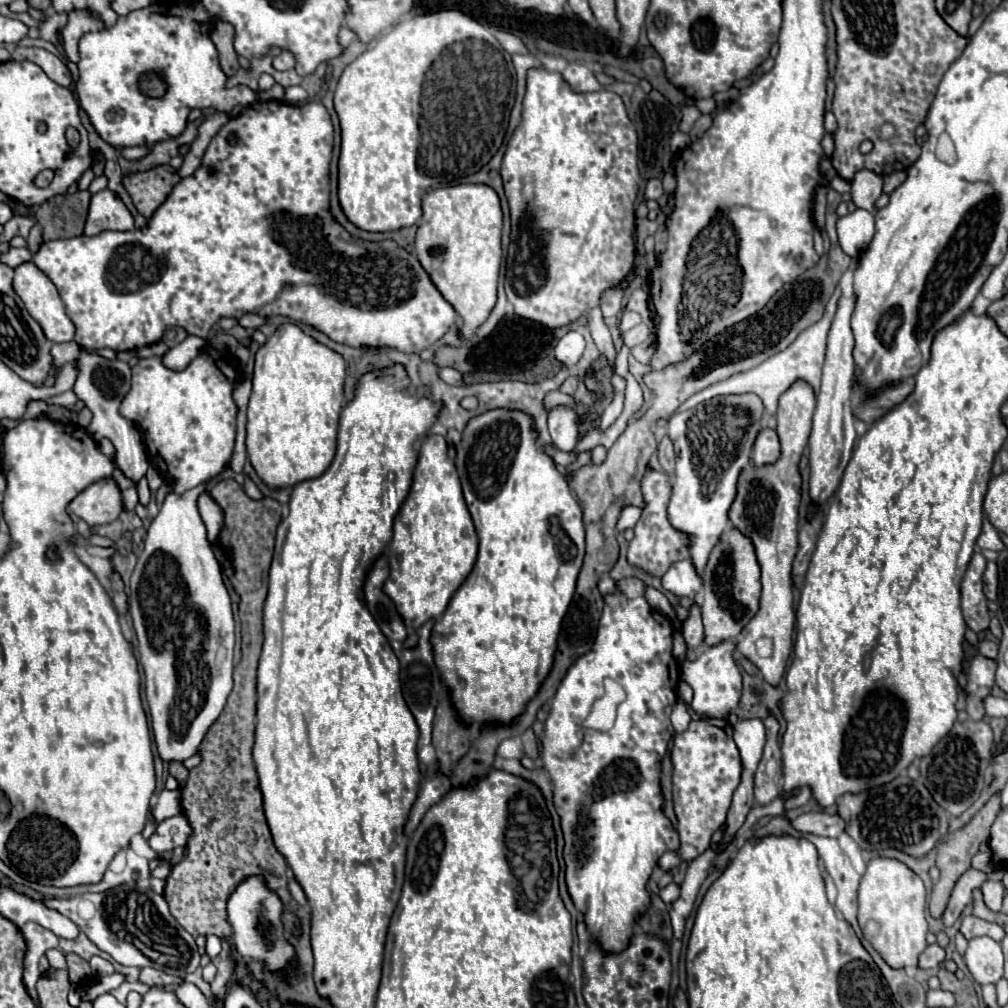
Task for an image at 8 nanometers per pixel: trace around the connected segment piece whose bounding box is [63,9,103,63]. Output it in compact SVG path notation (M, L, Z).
M75 9L69 11L67 15L67 25L63 27L63 39L65 39L65 53L69 57L69 61L77 63L79 61L79 53L77 53L77 41L83 33L87 31L99 31L103 29L103 21L99 19L99 15L91 13L89 9Z

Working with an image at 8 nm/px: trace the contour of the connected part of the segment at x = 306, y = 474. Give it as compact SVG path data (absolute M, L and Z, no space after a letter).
M285 323L281 325L265 345L259 347L255 355L255 369L253 369L253 391L249 397L249 407L247 407L247 457L251 465L255 467L257 475L269 485L269 487L291 487L303 479L313 479L315 475L321 475L325 469L331 465L331 459L336 452L337 431L339 427L339 411L343 409L343 381L345 381L345 361L343 357L329 349L327 345L315 341L313 337L305 335L295 323Z

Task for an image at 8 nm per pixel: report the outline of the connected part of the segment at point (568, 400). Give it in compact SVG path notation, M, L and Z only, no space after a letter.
M553 391L553 393L549 393L549 395L545 397L545 405L547 405L549 409L553 409L555 405L571 405L571 403L575 403L573 397L571 397L571 395L565 395L565 393L561 393L561 391Z

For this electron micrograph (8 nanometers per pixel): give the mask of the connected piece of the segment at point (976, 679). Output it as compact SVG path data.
M977 655L967 671L967 713L971 719L981 721L985 717L985 707L983 707L983 699L991 693L991 687L995 685L995 669L997 663Z

